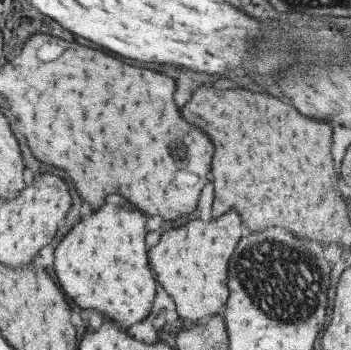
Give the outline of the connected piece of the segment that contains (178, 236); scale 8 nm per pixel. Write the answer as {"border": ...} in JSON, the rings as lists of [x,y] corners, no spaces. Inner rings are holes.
{"border":[[[235,209],[209,223],[195,219],[161,235],[161,241],[149,251],[149,261],[157,281],[165,287],[177,307],[179,319],[189,323],[207,323],[216,313],[223,312],[229,299],[227,265],[243,237],[241,219]]]}

